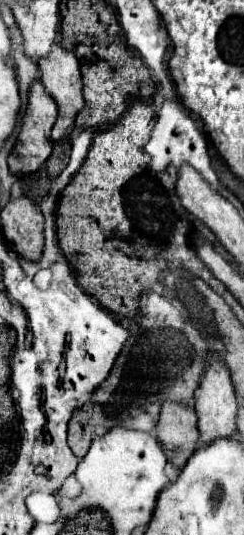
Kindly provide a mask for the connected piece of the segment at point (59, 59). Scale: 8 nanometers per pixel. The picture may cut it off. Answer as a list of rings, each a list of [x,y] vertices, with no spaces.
[[[53,44],[53,50],[49,54],[49,58],[41,58],[37,62],[39,66],[39,72],[41,72],[41,82],[47,90],[47,94],[55,100],[57,104],[57,122],[53,126],[53,142],[59,142],[71,128],[73,128],[73,122],[79,114],[79,110],[83,110],[85,106],[85,100],[83,100],[83,82],[81,82],[81,72],[79,72],[79,60],[75,58],[75,54],[63,50],[59,44]]]

